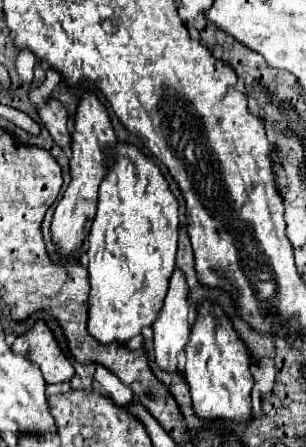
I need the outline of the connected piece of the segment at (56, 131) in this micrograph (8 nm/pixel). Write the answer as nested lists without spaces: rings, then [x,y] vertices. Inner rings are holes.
[[[50,97],[46,101],[46,105],[38,109],[38,115],[40,115],[42,123],[46,125],[46,129],[50,131],[52,139],[60,147],[70,145],[70,131],[68,131],[68,125],[66,125],[68,123],[68,111],[64,109],[64,105],[56,97]]]

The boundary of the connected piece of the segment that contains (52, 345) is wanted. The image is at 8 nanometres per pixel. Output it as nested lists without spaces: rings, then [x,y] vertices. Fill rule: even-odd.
[[[36,321],[28,333],[18,335],[12,351],[34,361],[40,367],[46,383],[62,383],[74,375],[72,361],[64,355],[52,329],[44,321]]]

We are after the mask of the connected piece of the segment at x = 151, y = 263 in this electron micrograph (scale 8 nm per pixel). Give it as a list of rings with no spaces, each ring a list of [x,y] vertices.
[[[116,143],[114,149],[106,149],[104,155],[106,175],[100,185],[98,213],[90,231],[88,245],[88,271],[90,271],[90,319],[88,331],[100,343],[120,341],[126,343],[140,335],[144,327],[152,327],[162,301],[168,291],[168,281],[174,271],[176,243],[178,243],[178,203],[164,179],[160,167],[148,159],[138,147],[128,143]]]

